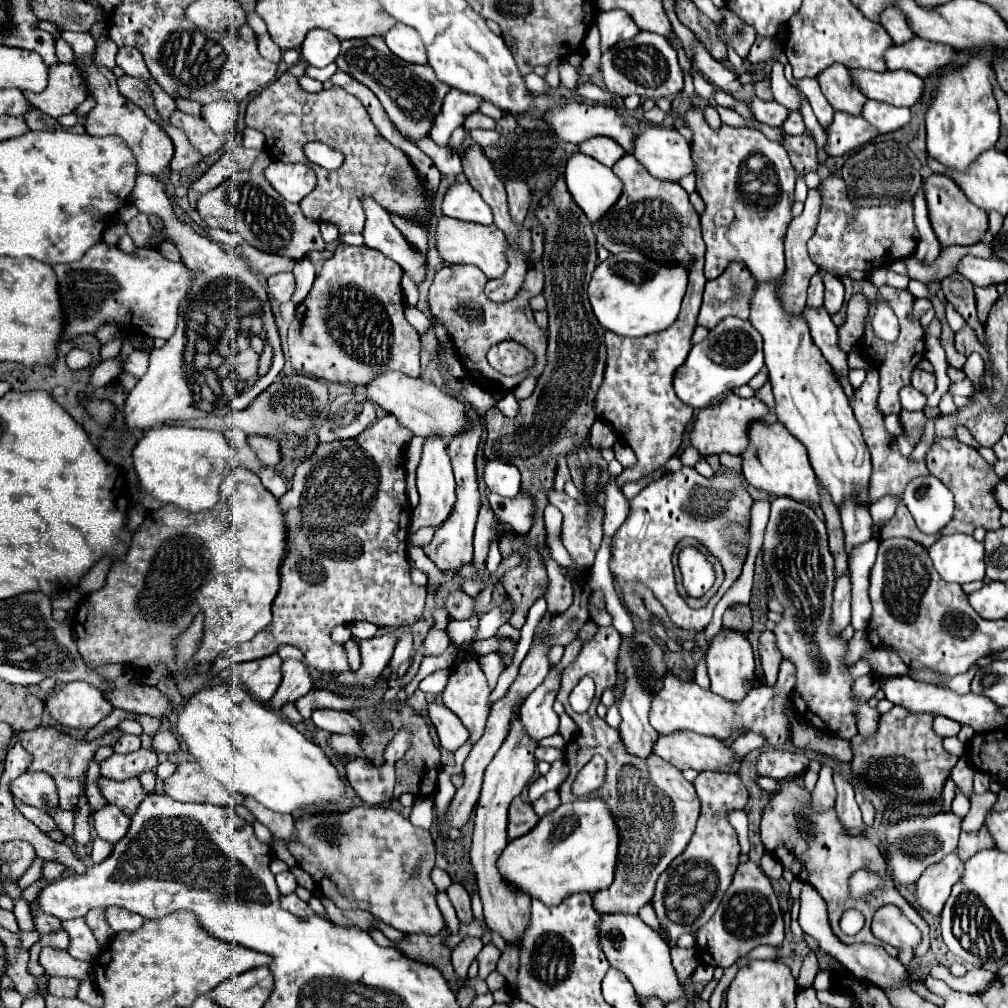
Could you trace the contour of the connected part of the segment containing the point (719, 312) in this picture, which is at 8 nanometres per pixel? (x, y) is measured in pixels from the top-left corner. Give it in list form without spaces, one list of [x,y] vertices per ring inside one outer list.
[[[731,263],[717,281],[707,281],[703,293],[703,305],[697,323],[713,329],[723,317],[749,317],[749,301],[755,289],[755,281],[747,267]]]

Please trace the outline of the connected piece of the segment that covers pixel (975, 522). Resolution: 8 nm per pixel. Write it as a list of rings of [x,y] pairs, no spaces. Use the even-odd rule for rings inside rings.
[[[955,439],[955,455],[927,455],[927,469],[933,477],[937,477],[953,495],[955,495],[955,515],[949,525],[945,525],[941,535],[953,535],[953,533],[965,533],[973,535],[977,527],[983,527],[987,531],[995,531],[1001,527],[999,523],[999,505],[993,497],[993,487],[997,485],[997,475],[993,467],[977,453],[977,449],[961,443]]]

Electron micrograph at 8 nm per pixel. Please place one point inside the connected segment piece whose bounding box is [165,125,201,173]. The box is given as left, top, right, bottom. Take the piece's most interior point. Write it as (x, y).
(184, 157)

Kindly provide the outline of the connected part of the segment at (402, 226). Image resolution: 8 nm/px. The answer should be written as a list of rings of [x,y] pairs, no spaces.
[[[391,213],[391,221],[403,233],[403,237],[409,241],[409,245],[413,245],[413,249],[419,249],[419,253],[427,259],[427,227],[425,227],[425,223],[413,221],[413,219],[395,215],[395,213]]]

